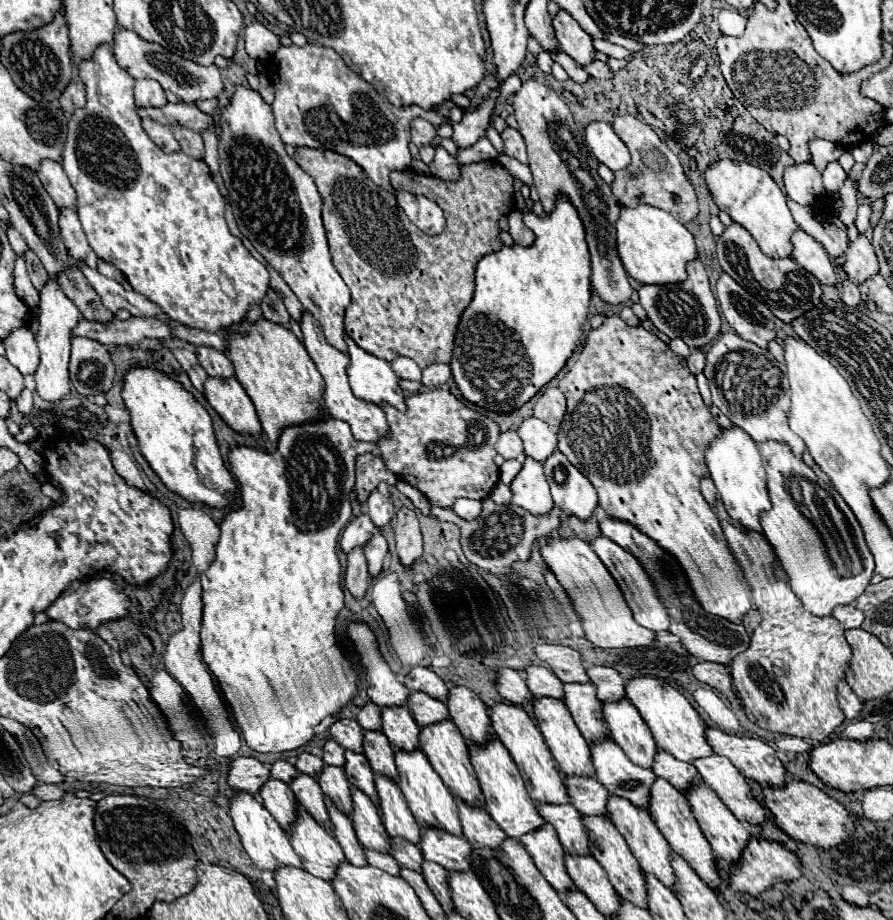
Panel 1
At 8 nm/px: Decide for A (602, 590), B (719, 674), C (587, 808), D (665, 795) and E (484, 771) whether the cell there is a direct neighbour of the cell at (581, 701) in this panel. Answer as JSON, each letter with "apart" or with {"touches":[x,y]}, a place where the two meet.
{"A":"apart","B":"apart","C":"apart","D":"apart","E":"apart"}

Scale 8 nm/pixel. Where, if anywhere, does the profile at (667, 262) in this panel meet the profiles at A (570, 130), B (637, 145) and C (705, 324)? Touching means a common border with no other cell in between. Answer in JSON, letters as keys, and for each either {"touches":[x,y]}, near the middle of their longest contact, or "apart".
{"A":{"touches":[616,244]},"B":{"touches":[658,208]},"C":{"touches":[672,282]}}

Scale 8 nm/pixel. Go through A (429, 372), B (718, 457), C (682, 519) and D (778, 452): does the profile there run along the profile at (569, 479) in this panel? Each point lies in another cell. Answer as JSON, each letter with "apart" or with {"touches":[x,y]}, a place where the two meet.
{"A":"apart","B":"apart","C":{"touches":[580,472]},"D":"apart"}

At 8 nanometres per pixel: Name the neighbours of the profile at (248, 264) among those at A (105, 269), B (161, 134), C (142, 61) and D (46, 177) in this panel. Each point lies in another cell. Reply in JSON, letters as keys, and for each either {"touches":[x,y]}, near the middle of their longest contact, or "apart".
{"A":{"touches":[116,268]},"B":{"touches":[154,142]},"C":{"touches":[118,63]},"D":{"touches":[70,184]}}

